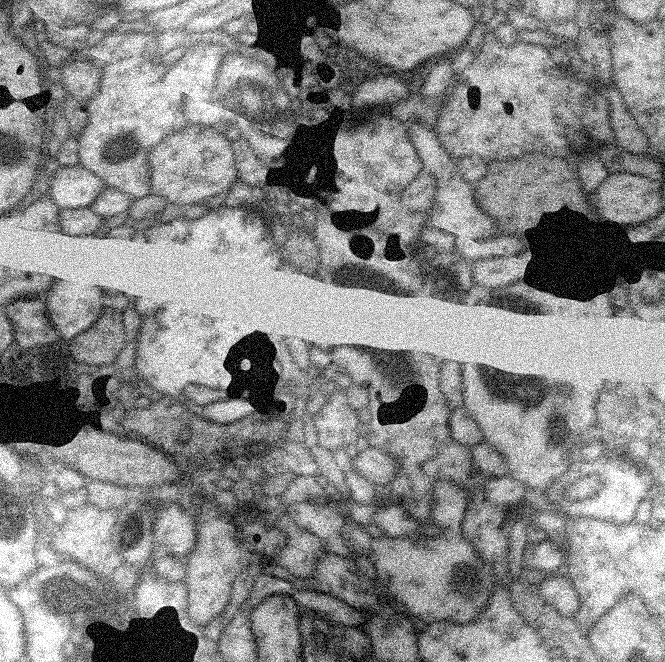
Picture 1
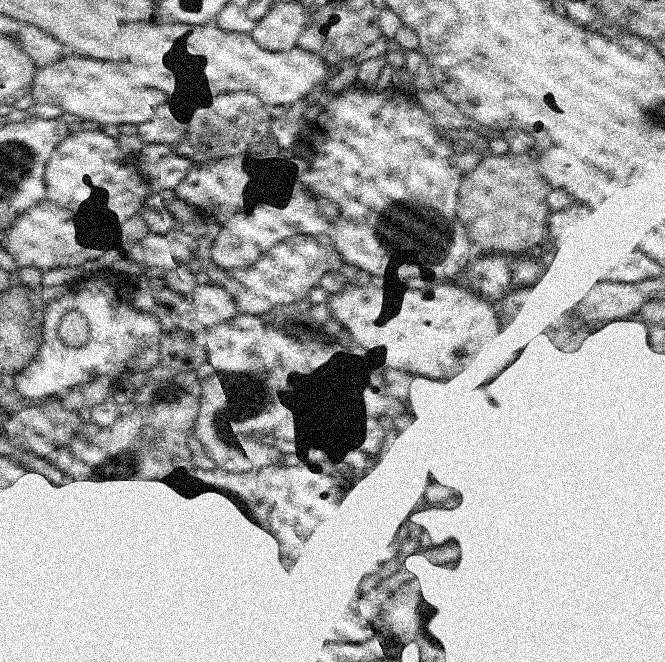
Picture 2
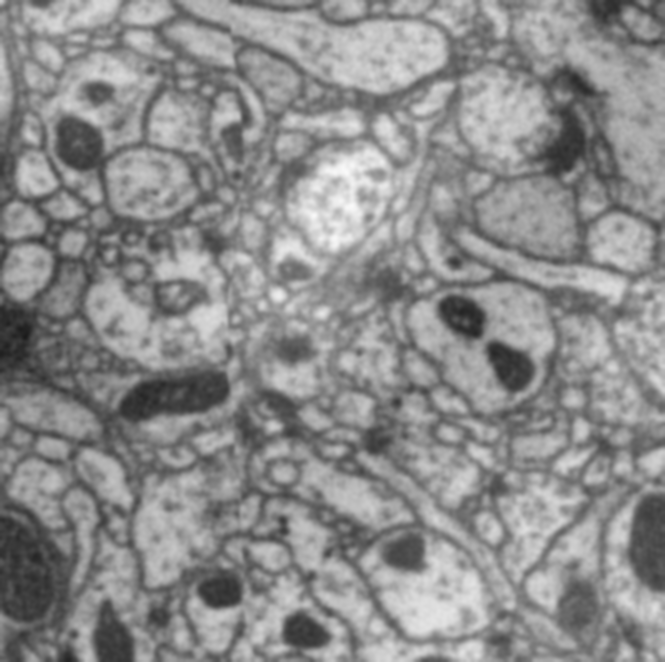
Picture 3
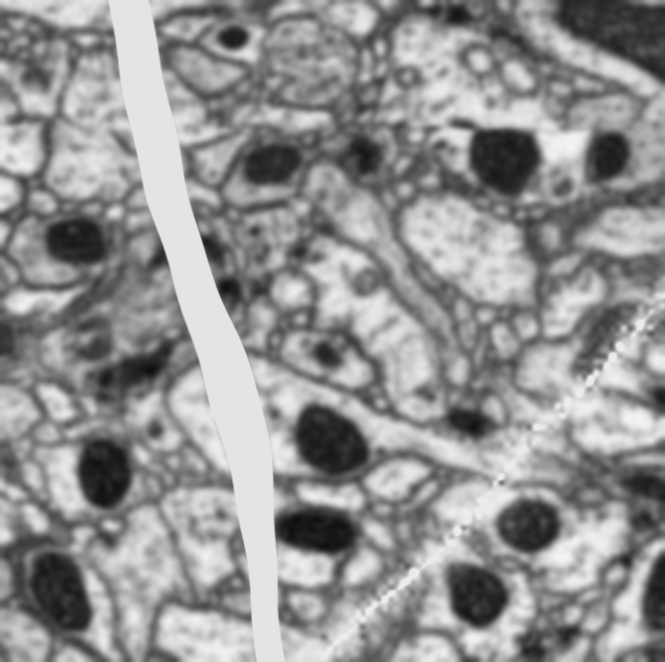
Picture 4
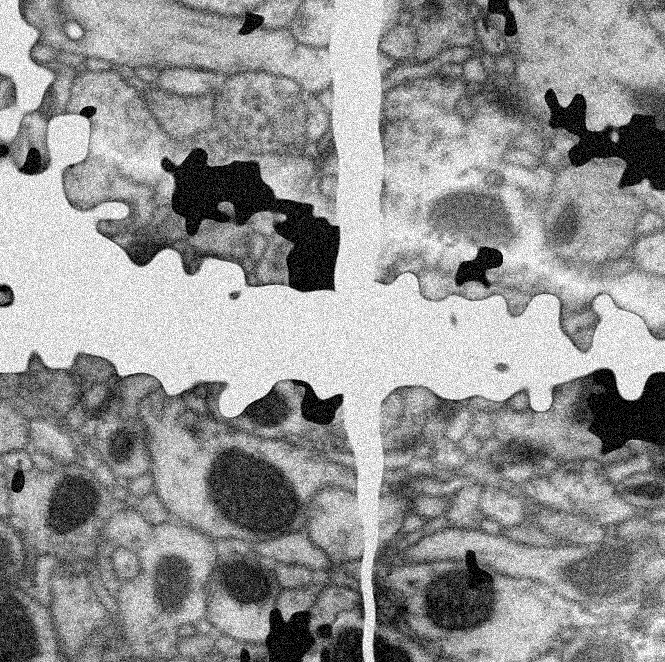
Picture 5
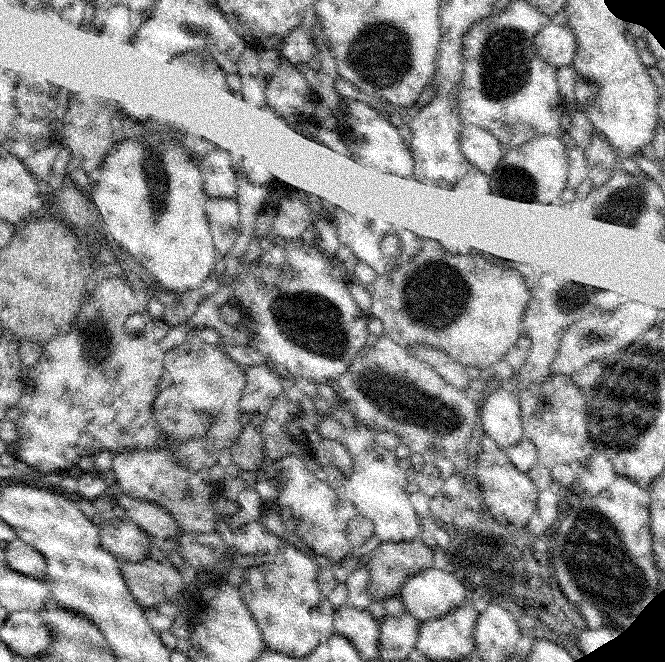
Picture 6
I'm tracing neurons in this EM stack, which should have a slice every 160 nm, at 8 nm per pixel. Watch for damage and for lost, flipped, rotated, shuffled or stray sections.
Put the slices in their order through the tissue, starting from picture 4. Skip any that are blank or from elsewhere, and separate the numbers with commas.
4, 5, 2, 6, 3, 1

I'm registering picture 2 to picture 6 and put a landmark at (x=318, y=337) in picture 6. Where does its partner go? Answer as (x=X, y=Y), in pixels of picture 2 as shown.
(x=239, y=377)

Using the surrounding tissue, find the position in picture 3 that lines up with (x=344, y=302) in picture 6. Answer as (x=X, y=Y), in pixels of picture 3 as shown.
(x=273, y=394)

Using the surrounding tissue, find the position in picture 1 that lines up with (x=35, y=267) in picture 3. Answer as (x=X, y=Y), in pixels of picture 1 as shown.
(x=63, y=309)

